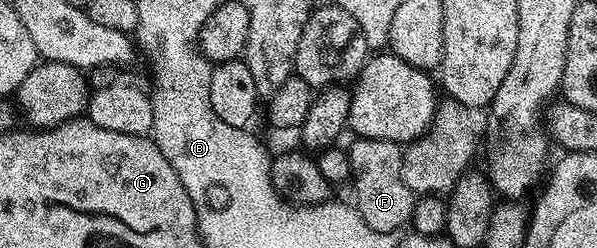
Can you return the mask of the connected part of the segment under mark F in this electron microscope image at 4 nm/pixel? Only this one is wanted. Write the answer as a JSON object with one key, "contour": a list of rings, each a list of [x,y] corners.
{"contour":[[[353,139],[352,148],[347,149],[352,163],[350,184],[356,187],[354,207],[361,218],[375,232],[395,232],[403,229],[412,219],[414,193],[402,182],[401,145],[389,140]]]}

